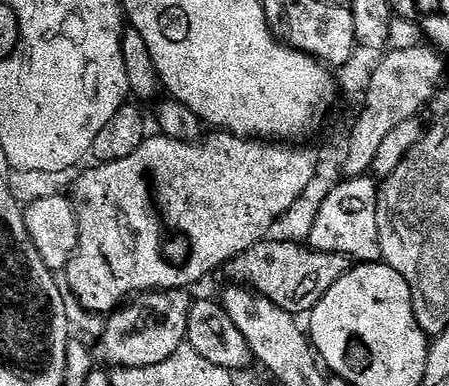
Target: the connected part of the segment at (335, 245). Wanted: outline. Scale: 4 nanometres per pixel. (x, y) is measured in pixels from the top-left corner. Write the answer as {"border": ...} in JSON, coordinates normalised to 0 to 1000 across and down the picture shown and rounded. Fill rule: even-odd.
{"border":[[[820,453],[777,459],[759,472],[759,479],[744,482],[724,505],[695,573],[695,596],[682,617],[684,632],[710,655],[757,655],[793,681],[844,679],[846,523],[840,472]]]}

